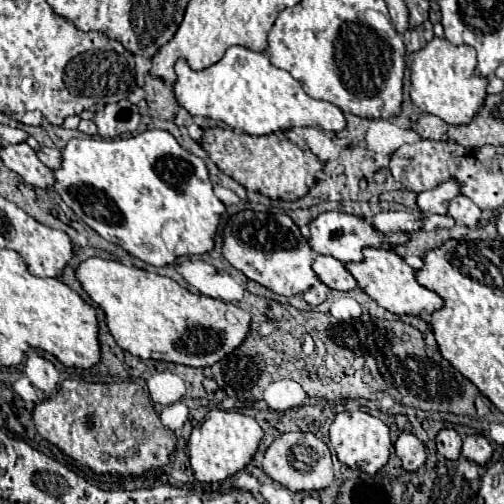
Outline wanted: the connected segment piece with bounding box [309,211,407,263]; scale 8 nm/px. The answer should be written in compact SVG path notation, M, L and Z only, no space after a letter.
M329 211L329 213L321 213L319 217L315 217L309 223L309 245L313 251L321 253L321 255L331 255L343 263L349 261L361 261L363 247L387 247L389 245L401 245L407 241L407 233L379 233L371 223L363 221L357 215L349 215L349 213L337 213L337 211Z

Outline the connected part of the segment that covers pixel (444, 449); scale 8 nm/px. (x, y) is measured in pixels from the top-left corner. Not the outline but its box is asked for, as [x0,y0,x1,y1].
[437,429,461,459]

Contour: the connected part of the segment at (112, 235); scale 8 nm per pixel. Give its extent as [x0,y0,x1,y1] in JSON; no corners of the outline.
[53,129,225,267]

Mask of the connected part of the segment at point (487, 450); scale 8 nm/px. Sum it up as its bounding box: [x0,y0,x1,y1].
[463,433,493,465]

